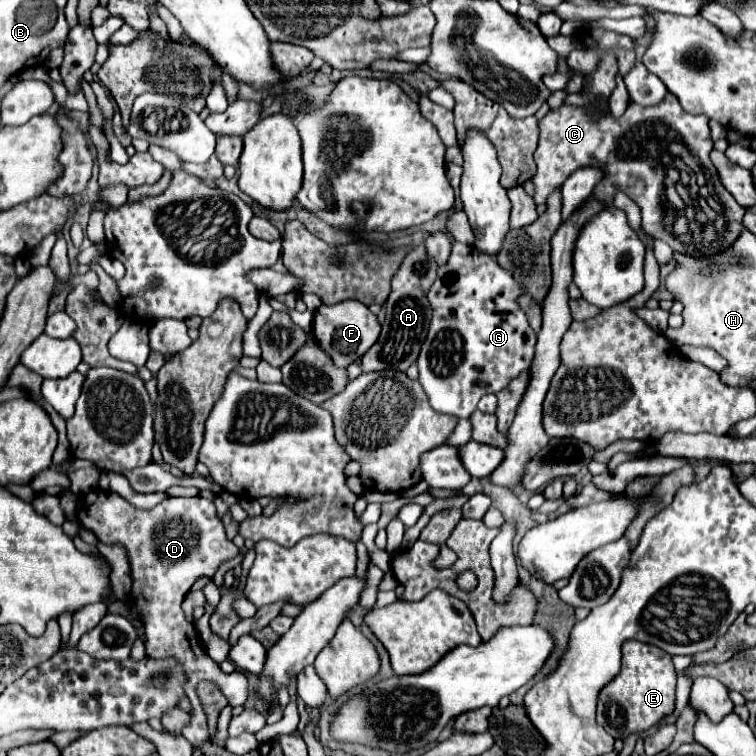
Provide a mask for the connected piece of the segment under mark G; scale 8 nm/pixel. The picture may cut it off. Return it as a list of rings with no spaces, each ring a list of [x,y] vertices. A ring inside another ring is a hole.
[[[453,243],[451,257],[447,265],[439,267],[437,281],[429,291],[433,319],[429,325],[427,341],[423,343],[421,355],[417,359],[419,383],[423,385],[435,411],[453,415],[457,419],[467,419],[477,409],[477,401],[483,395],[503,391],[511,383],[511,379],[529,369],[537,339],[535,331],[529,327],[525,311],[517,303],[517,297],[521,297],[523,293],[523,285],[509,271],[501,269],[491,257],[475,253],[471,245]]]

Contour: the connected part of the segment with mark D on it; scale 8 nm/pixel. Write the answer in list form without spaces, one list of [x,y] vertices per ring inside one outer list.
[[[93,489],[89,493],[79,495],[77,519],[79,519],[79,525],[83,525],[85,529],[93,531],[99,537],[101,543],[115,545],[115,543],[121,541],[121,545],[125,547],[127,557],[129,557],[129,567],[131,567],[129,575],[131,575],[131,581],[133,581],[129,595],[131,595],[133,607],[141,613],[143,623],[145,623],[145,651],[147,651],[147,657],[149,659],[171,659],[173,657],[173,659],[177,659],[177,663],[183,665],[183,669],[185,669],[183,691],[185,691],[185,695],[191,701],[191,721],[189,721],[189,725],[183,727],[183,737],[187,737],[187,741],[191,745],[195,745],[195,747],[203,745],[207,741],[209,733],[207,733],[207,719],[205,719],[203,707],[201,707],[199,697],[195,693],[197,683],[203,681],[203,679],[215,681],[223,689],[223,695],[229,699],[231,707],[243,705],[245,699],[247,699],[247,691],[249,691],[245,673],[239,671],[239,673],[227,675],[205,653],[205,649],[199,643],[195,627],[185,619],[185,615],[181,611],[181,601],[189,593],[189,589],[195,583],[195,579],[199,579],[201,575],[213,575],[223,561],[227,561],[227,559],[231,559],[231,557],[235,557],[239,553],[239,549],[231,541],[227,541],[227,537],[225,537],[225,529],[223,529],[221,519],[217,517],[213,501],[211,499],[203,499],[203,497],[171,497],[165,503],[157,505],[155,509],[141,511],[141,509],[131,507],[121,495],[117,495],[113,491]]]

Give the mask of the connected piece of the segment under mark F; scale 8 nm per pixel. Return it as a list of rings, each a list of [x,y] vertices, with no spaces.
[[[355,299],[341,301],[335,305],[321,305],[315,311],[313,327],[311,327],[311,333],[319,343],[319,347],[333,359],[333,365],[341,369],[347,369],[351,363],[359,361],[369,351],[369,347],[377,341],[379,331],[381,331],[381,325],[377,317],[367,309],[367,305]]]

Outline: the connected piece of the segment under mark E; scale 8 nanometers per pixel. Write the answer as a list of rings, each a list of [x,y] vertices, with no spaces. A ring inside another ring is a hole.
[[[625,641],[621,673],[599,695],[599,705],[597,705],[599,725],[603,725],[603,729],[615,739],[625,739],[631,733],[641,733],[651,729],[661,719],[673,713],[675,683],[677,675],[669,653],[663,653],[661,649],[655,649],[653,645],[647,643]]]

